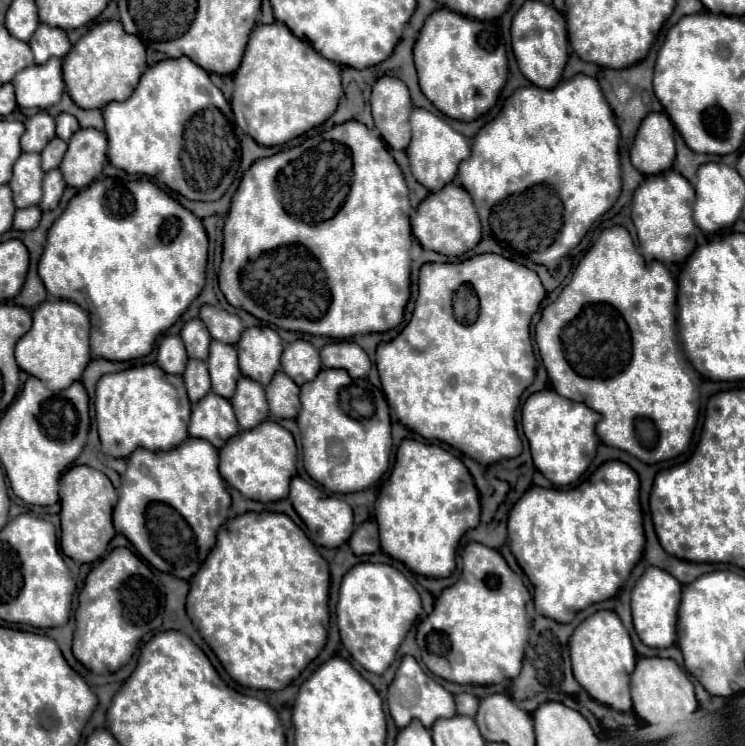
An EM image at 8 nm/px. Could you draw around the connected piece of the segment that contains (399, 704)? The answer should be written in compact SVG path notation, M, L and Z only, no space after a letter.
M407 655L401 661L401 667L395 673L393 683L389 685L389 693L387 693L387 705L389 705L389 713L395 721L395 725L401 729L405 725L411 723L411 719L419 719L427 729L441 717L453 717L455 715L455 701L453 695L441 687L435 679L427 677L423 673L423 669L419 667L419 663Z

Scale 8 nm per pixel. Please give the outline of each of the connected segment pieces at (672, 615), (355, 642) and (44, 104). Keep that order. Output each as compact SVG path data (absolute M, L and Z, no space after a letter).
M647 567L645 573L639 577L639 581L633 587L631 593L631 613L633 613L633 625L639 635L639 639L647 647L671 647L677 641L677 607L681 601L681 583L669 575L663 569Z
M359 563L347 571L339 589L337 623L343 647L371 673L381 675L395 659L395 653L421 615L421 597L407 577L383 563Z
M51 57L45 65L31 65L13 79L17 103L23 109L47 109L61 101L65 83L61 75L61 59Z

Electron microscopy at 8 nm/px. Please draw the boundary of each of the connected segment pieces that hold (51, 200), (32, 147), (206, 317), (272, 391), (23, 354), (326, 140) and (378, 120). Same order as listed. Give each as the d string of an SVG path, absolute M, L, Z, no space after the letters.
M53 169L53 171L45 173L45 177L43 177L43 199L41 199L39 207L43 211L55 209L61 195L63 195L63 191L65 191L65 181L61 177L61 171Z
M39 111L25 123L25 133L21 137L23 151L41 153L41 149L55 137L55 121L47 111Z
M203 305L199 317L201 317L201 321L205 321L213 339L217 339L221 343L227 343L227 345L237 345L237 341L243 333L243 323L237 315L227 313L221 307Z
M277 371L273 381L265 387L269 411L279 419L295 419L299 413L299 387L283 373Z
M43 301L31 313L33 327L15 345L17 365L45 381L49 389L67 389L81 379L83 369L89 363L89 317L71 301Z
M347 121L341 125L335 125L333 129L307 139L303 145L297 145L293 149L285 149L281 153L275 153L271 157L255 161L243 175L237 193L233 195L229 215L225 219L223 227L223 261L219 271L219 289L227 297L227 301L233 307L243 307L247 313L255 315L257 319L275 323L281 329L287 331L299 331L319 337L331 337L331 339L349 339L355 335L365 333L383 333L389 329L395 329L403 323L405 305L409 301L409 277L411 277L411 225L409 225L409 191L405 177L391 157L387 145L381 141L381 137L373 135L363 123L359 121Z
M381 77L371 91L371 113L375 127L391 149L405 149L411 141L411 99L401 79Z

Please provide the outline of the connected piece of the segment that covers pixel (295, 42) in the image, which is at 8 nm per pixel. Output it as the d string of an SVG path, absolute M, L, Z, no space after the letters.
M271 23L271 25L257 25L249 37L247 51L243 55L241 67L235 73L235 91L231 97L231 109L235 113L237 125L249 133L259 145L273 147L287 143L289 139L299 137L301 133L325 123L327 117L333 115L337 109L339 97L343 95L339 67L331 61L325 61L309 43L305 45L301 39L289 33L287 25Z

